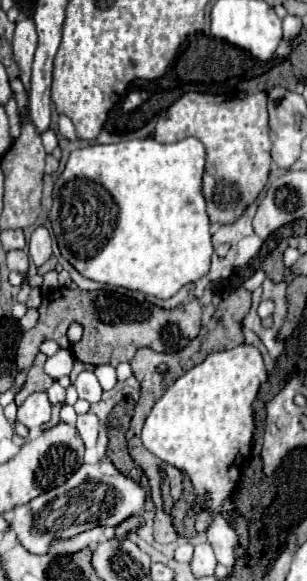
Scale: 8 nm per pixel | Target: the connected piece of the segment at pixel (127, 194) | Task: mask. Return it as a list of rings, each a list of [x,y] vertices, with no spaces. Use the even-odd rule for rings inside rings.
[[[142,138],[142,140],[123,140],[113,144],[92,144],[86,148],[78,148],[70,152],[70,158],[66,162],[66,168],[56,178],[54,192],[52,192],[52,208],[50,208],[50,224],[58,242],[58,248],[62,256],[84,276],[94,282],[102,282],[108,286],[120,286],[128,290],[138,290],[148,296],[156,298],[172,298],[182,286],[202,278],[210,268],[210,256],[212,256],[212,242],[210,242],[210,222],[206,214],[206,202],[200,192],[204,172],[204,146],[196,138],[184,138],[174,144],[160,144],[154,138]]]

